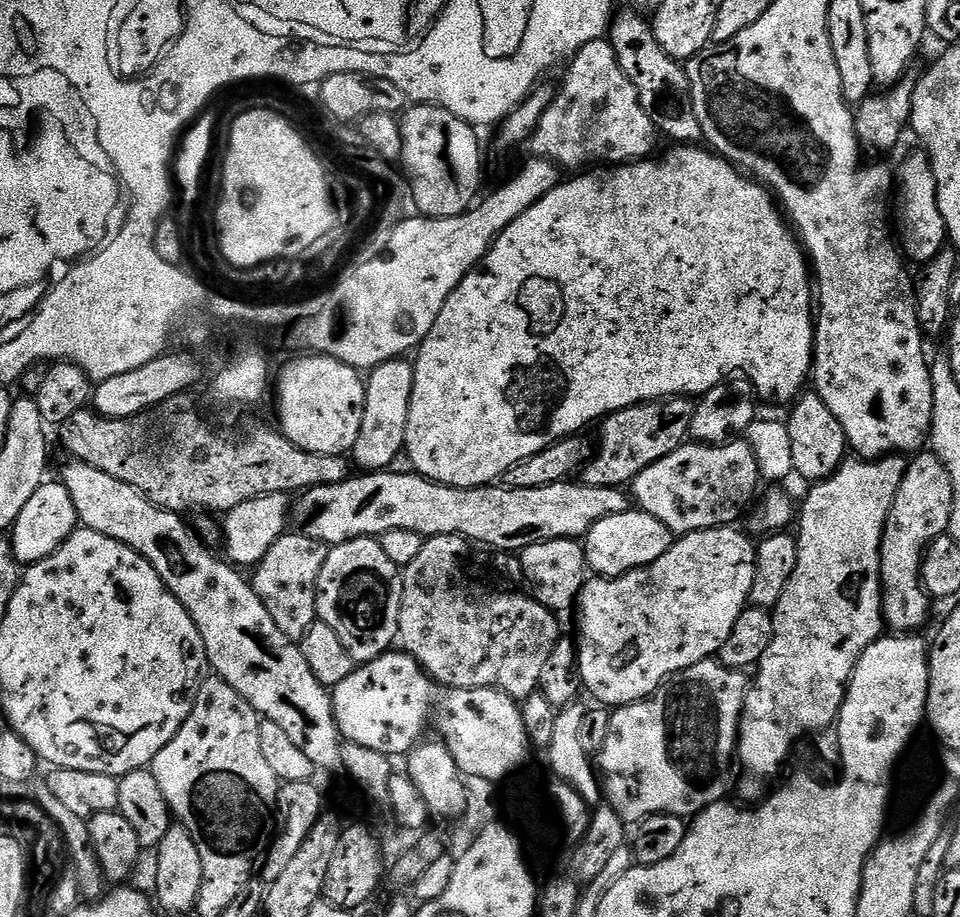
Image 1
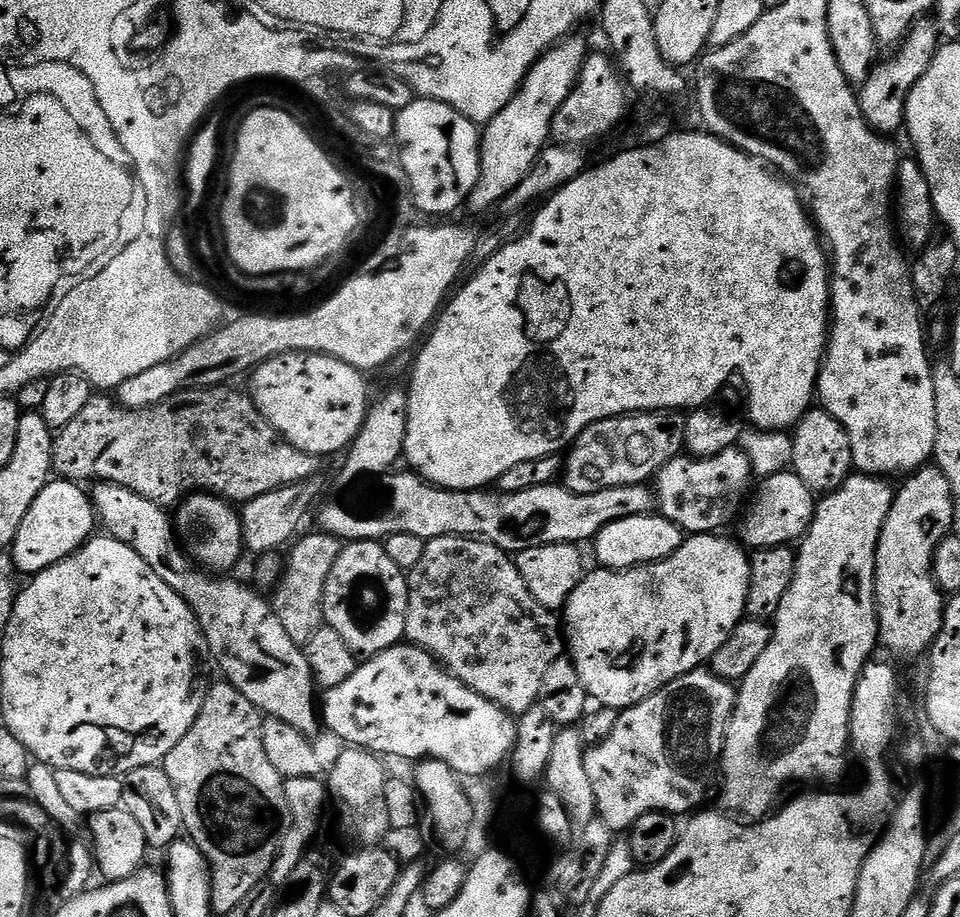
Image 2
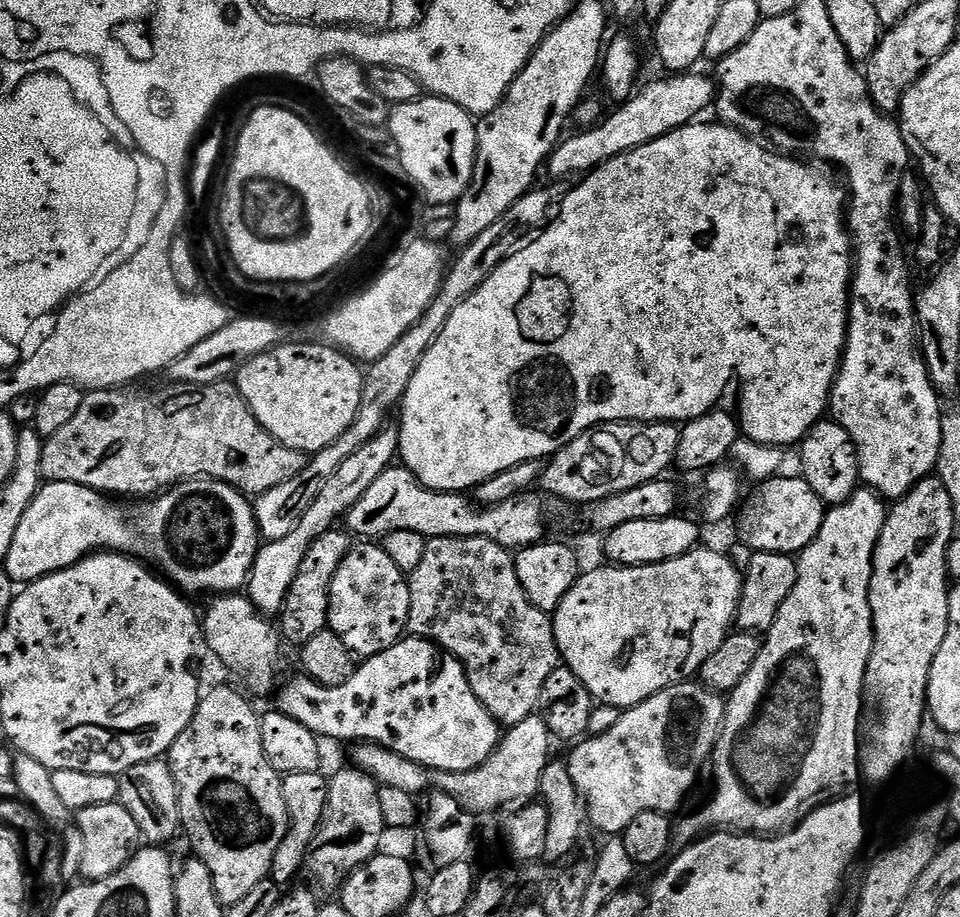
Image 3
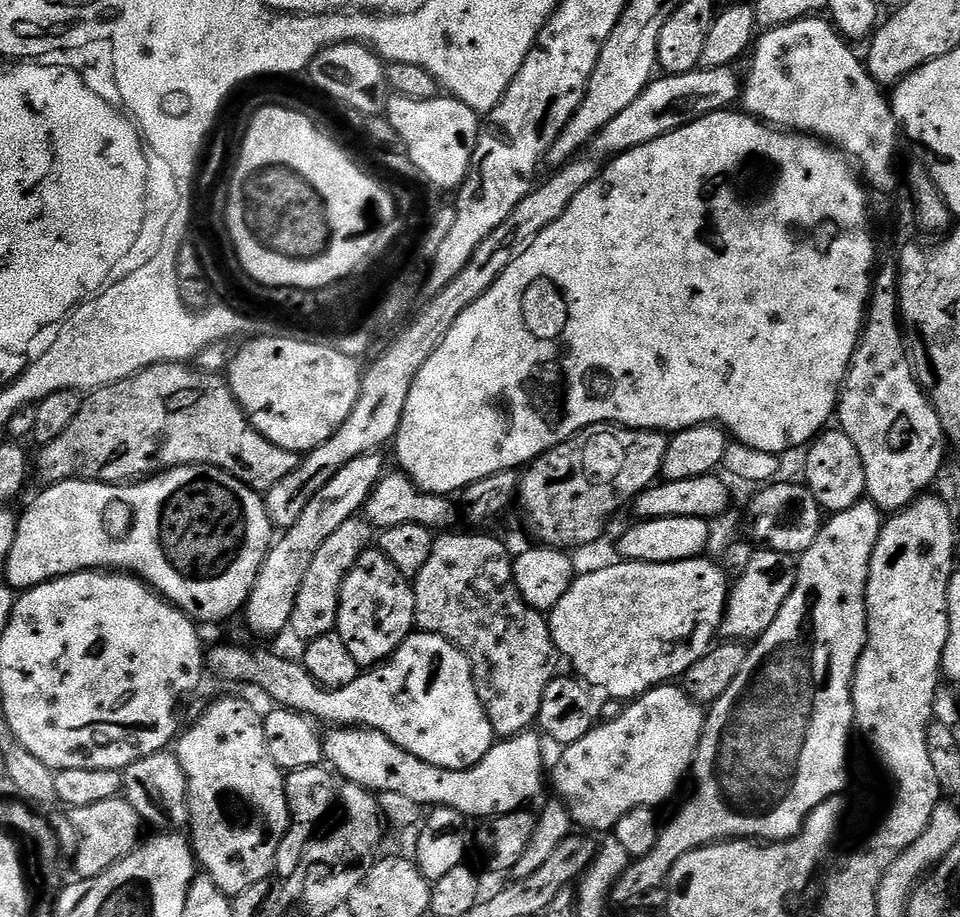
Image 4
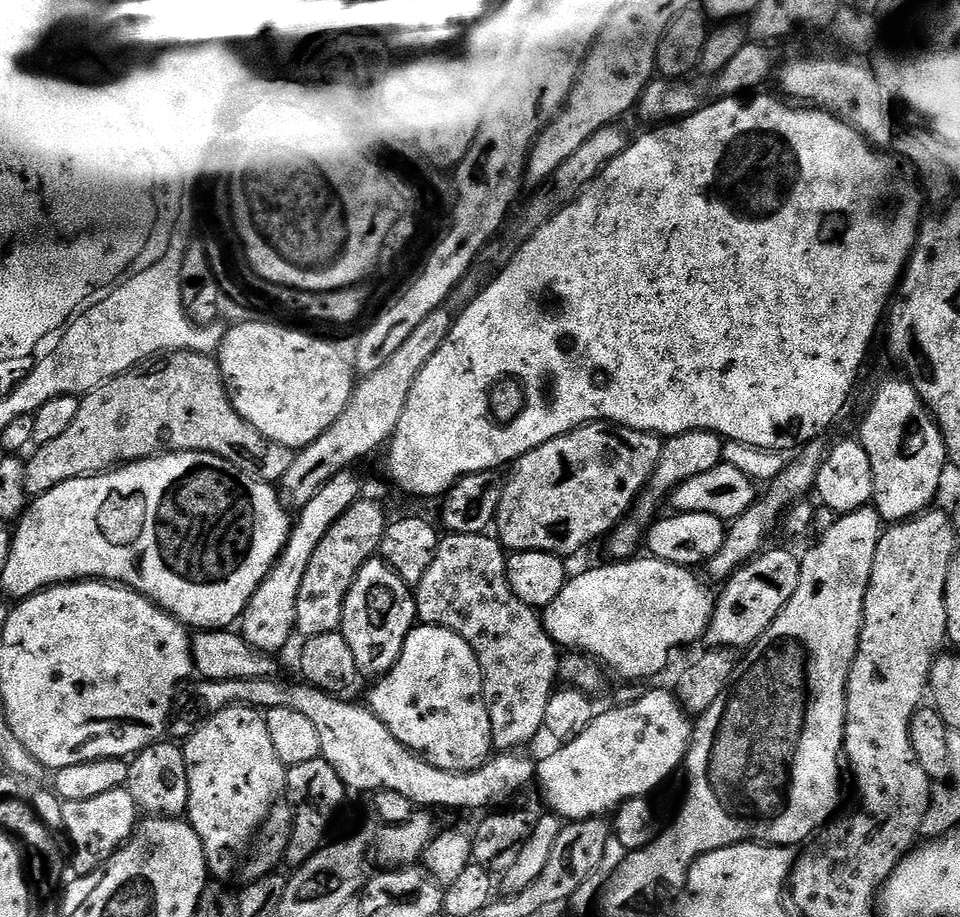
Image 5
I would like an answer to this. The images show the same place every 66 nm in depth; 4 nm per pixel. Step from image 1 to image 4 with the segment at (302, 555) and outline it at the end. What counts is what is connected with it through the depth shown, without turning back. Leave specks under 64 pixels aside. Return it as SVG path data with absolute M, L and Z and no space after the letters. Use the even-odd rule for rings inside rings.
M353 518L342 522L342 527L335 534L330 534L326 542L322 542L318 554L314 554L314 562L310 562L310 571L302 582L302 590L298 590L298 602L294 602L290 632L293 632L300 642L322 638L336 631L342 582L346 582L346 574L354 570L354 562L358 562L360 555L368 551L373 540L372 525L363 518Z

